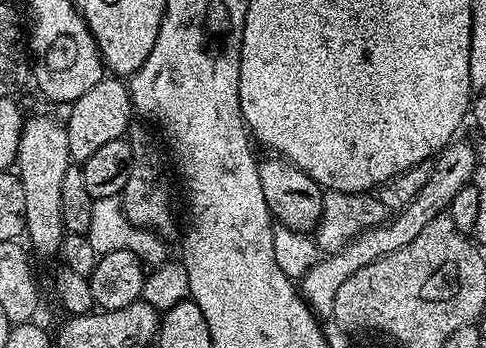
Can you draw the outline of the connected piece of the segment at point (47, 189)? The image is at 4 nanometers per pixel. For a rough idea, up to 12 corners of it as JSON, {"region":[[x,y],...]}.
{"region":[[25,118],[16,176],[25,240],[57,254],[60,186],[72,168],[65,124]]}

